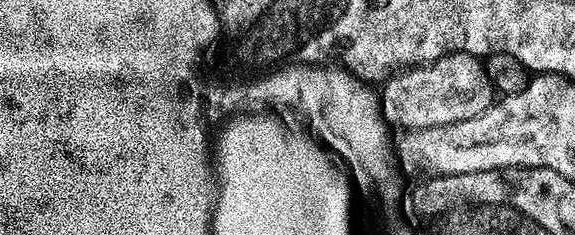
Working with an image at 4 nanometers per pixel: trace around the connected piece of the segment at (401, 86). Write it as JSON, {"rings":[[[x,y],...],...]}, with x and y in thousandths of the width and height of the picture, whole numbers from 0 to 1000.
{"rings":[[[788,221],[750,272],[736,272],[680,323],[663,362],[661,421],[664,494],[673,532],[687,549],[732,553],[807,519],[814,502],[842,485],[842,468],[861,438],[863,387],[833,243]]]}

